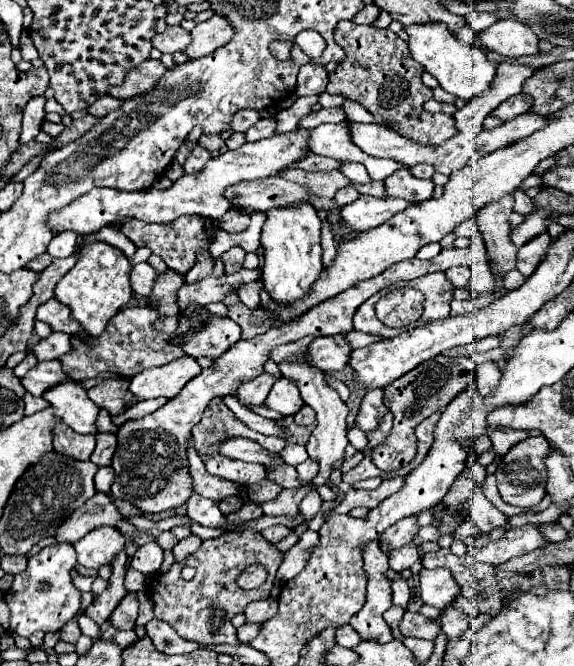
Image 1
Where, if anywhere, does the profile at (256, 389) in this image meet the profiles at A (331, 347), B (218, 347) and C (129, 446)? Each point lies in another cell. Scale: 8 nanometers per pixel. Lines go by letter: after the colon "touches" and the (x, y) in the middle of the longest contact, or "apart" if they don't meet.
A: apart
B: apart
C: touches (249, 380)

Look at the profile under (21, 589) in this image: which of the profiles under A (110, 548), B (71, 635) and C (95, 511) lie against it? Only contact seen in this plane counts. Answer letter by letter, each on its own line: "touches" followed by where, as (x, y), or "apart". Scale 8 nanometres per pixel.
A: touches (75, 552)
B: touches (65, 625)
C: touches (66, 542)

